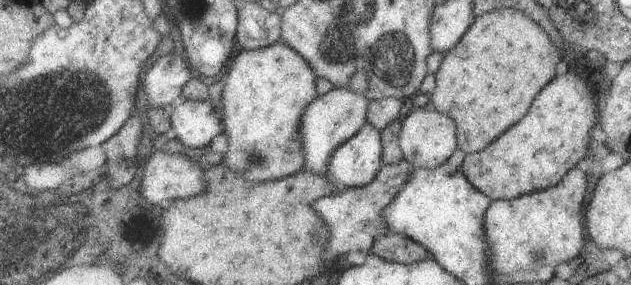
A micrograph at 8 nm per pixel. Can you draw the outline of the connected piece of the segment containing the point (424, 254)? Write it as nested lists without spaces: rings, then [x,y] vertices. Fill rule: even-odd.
[[[393,231],[385,237],[378,237],[378,241],[371,249],[371,253],[390,262],[400,264],[414,264],[431,257],[430,251],[418,241],[405,234]]]

